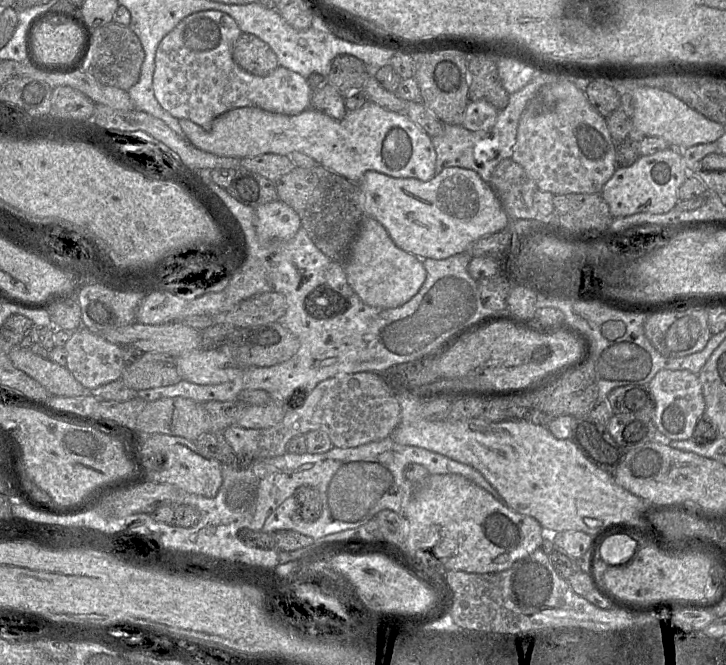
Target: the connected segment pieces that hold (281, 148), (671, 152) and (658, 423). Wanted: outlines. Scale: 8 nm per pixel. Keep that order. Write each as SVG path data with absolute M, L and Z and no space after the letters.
M374 102L347 111L342 119L333 119L312 107L297 115L240 107L217 116L210 125L198 125L188 119L179 119L179 124L191 144L217 156L245 158L298 151L354 183L359 183L367 171L421 181L437 175L432 138L405 113L387 110Z
M667 148L648 156L640 156L630 166L617 167L604 184L600 195L609 206L613 218L637 213L663 214L675 207L679 201L678 190L690 175L681 151Z
M660 370L648 384L652 393L654 424L659 434L670 440L691 439L705 412L705 400L698 374L687 370Z

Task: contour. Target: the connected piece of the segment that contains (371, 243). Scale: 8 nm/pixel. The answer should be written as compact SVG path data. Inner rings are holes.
M364 217L350 251L341 262L348 284L366 305L397 308L412 299L422 287L427 272L422 260L398 248L376 219Z

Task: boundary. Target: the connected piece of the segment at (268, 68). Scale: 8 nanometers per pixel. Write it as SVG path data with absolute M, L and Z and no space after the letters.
M242 33L234 43L233 59L242 70L255 76L266 76L279 67L271 47L249 33Z

